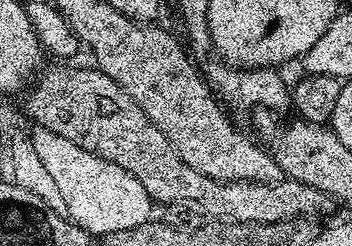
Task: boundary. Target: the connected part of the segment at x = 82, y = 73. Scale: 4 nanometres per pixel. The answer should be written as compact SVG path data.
M95 67L89 68L52 68L44 77L41 75L35 81L34 87L27 93L24 100L24 112L33 120L36 128L45 128L58 138L70 138L74 146L82 146L90 154L98 158L106 158L106 162L114 162L114 166L122 166L142 184L146 194L157 205L173 204L174 202L190 202L202 206L202 210L209 217L216 220L233 220L243 224L269 224L270 222L282 222L283 220L298 220L301 218L317 218L330 205L330 197L314 190L314 186L306 186L297 180L283 179L278 184L250 184L244 180L225 182L223 179L206 174L198 174L186 162L182 162L180 155L170 146L166 134L146 118L146 114L104 72Z

